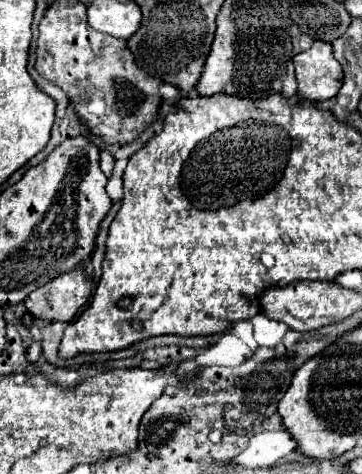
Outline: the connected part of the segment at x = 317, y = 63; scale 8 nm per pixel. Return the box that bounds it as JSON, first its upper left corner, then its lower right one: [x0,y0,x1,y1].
[293,42,343,102]

